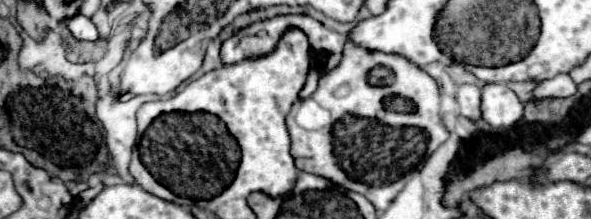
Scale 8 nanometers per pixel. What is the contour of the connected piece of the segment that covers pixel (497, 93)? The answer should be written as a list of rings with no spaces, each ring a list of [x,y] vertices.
[[[489,83],[483,87],[481,113],[491,127],[511,127],[523,117],[523,103],[505,83]]]

